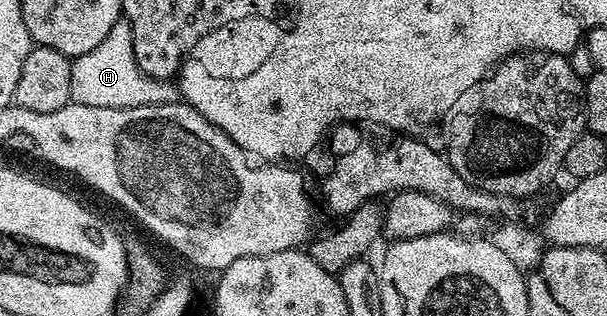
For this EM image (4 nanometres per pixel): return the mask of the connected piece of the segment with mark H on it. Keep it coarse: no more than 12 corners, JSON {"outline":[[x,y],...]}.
{"outline":[[128,23],[72,60],[71,100],[142,107],[172,103],[145,75]]}

